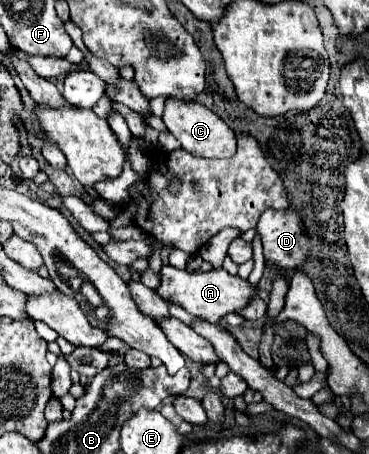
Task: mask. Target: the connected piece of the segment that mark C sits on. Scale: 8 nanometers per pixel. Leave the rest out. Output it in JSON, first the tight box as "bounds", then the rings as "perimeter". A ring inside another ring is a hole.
{"bounds":[162,97,236,159],"perimeter":[[[166,97],[162,121],[164,121],[166,129],[180,141],[182,149],[196,157],[214,159],[214,157],[232,157],[234,155],[234,149],[236,149],[234,131],[216,113],[212,113],[208,107],[204,107],[196,101],[182,101],[176,97]]]}

